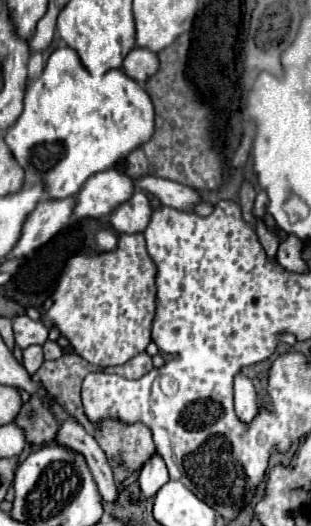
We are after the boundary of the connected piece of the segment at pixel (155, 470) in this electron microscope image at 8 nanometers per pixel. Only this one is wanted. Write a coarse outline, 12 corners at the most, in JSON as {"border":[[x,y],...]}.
{"border":[[155,453],[145,461],[139,485],[153,497],[169,481],[167,465]]}

